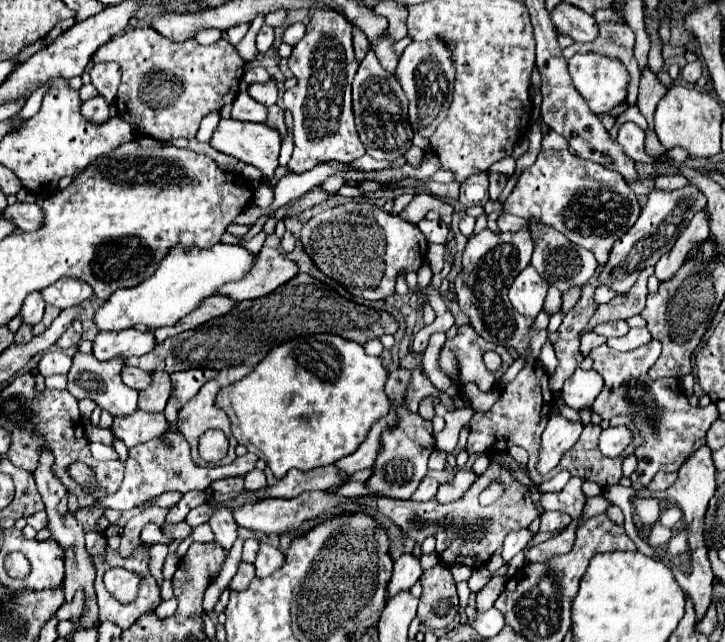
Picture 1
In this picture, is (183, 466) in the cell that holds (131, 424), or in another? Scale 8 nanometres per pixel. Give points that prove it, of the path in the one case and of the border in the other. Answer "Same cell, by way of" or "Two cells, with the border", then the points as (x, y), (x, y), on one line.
Two cells, with the border (130, 450), (132, 447), (135, 447), (136, 445), (144, 444), (148, 441), (164, 437), (164, 435), (166, 435), (167, 432), (169, 432), (169, 430)

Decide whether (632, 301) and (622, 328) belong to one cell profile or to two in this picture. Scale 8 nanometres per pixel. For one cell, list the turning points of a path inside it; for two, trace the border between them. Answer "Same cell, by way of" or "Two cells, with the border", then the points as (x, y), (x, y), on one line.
Two cells, with the border (593, 330), (593, 328), (596, 325), (598, 325), (598, 323), (605, 323), (606, 321), (615, 320), (626, 320)

